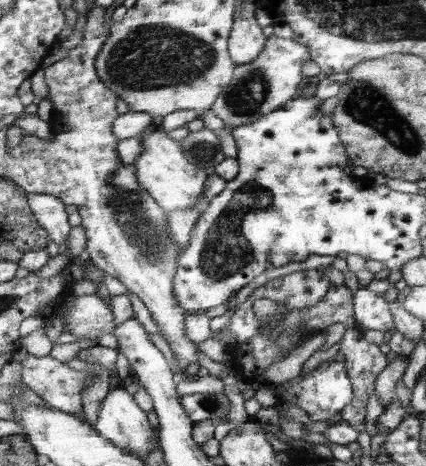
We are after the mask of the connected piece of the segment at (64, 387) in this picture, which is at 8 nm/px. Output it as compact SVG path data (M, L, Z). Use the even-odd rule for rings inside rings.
M29 355L21 365L21 381L54 409L72 414L84 406L84 373L50 355Z

